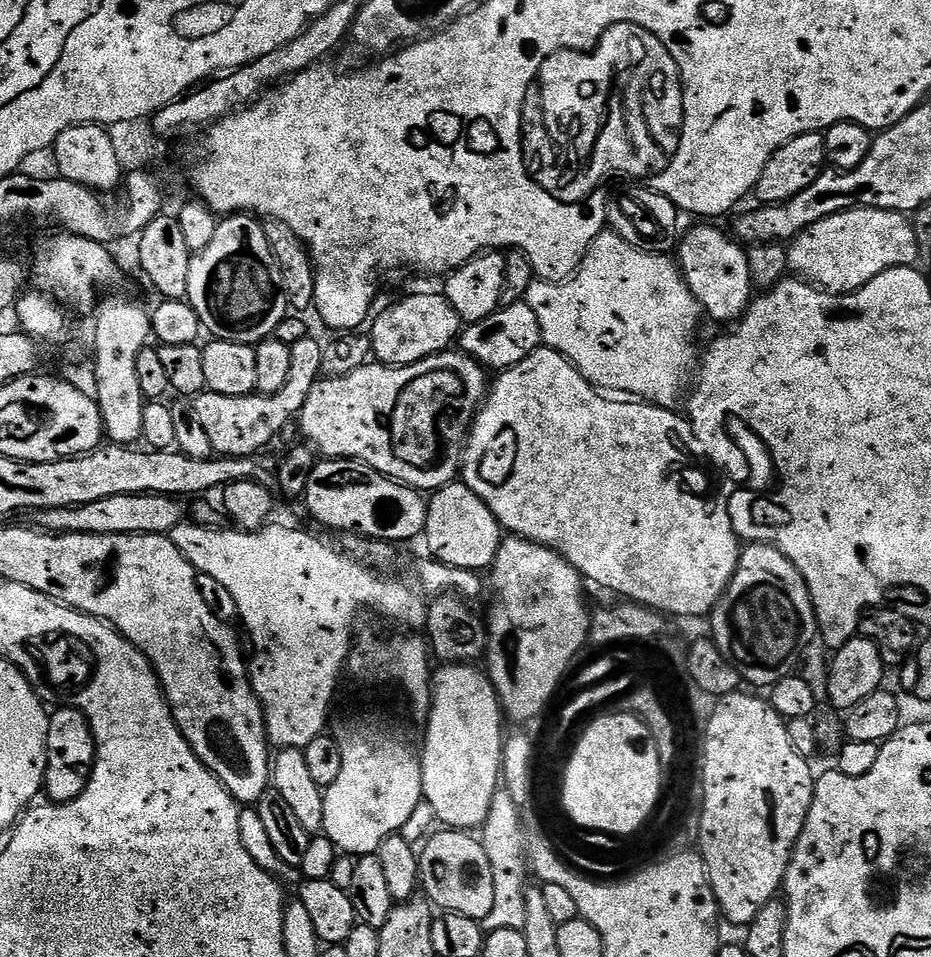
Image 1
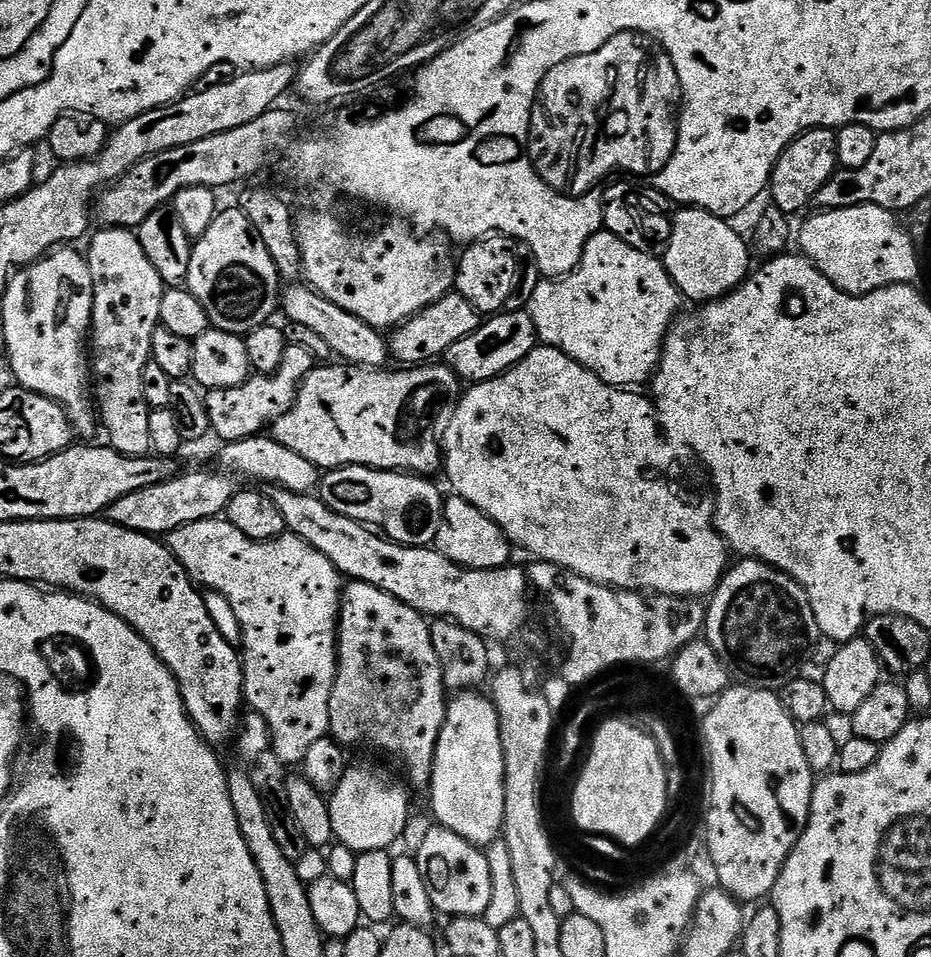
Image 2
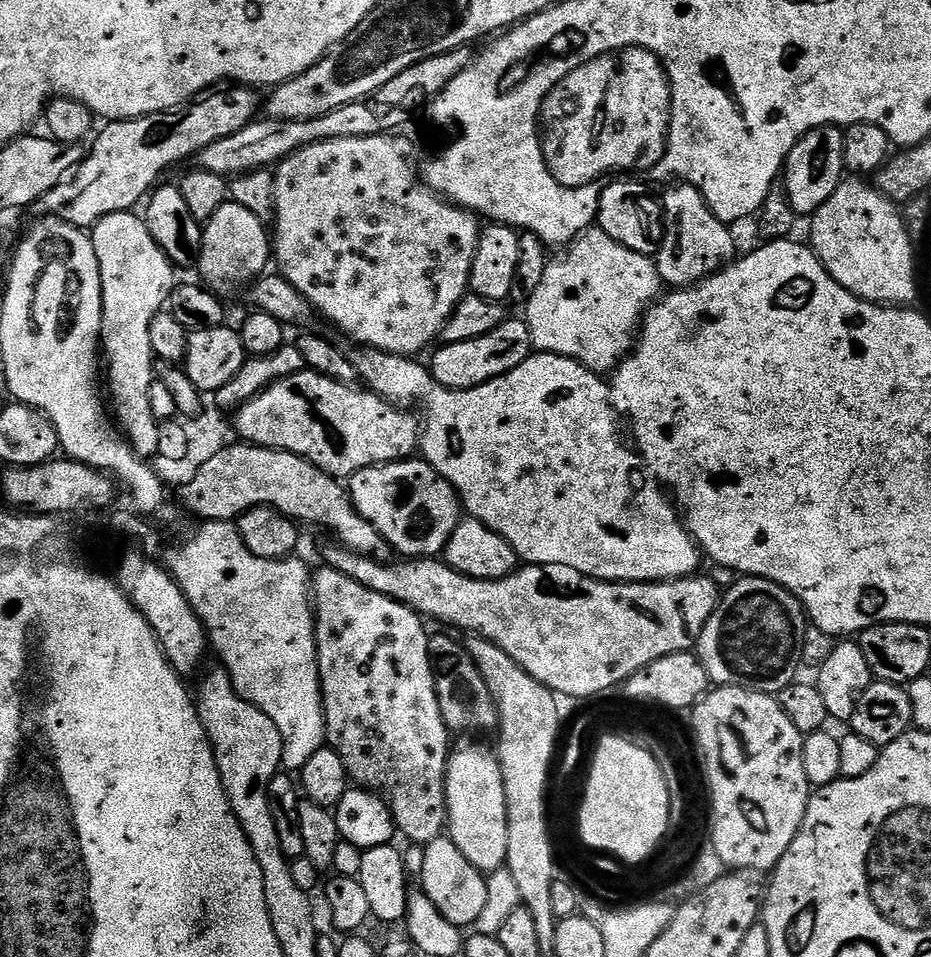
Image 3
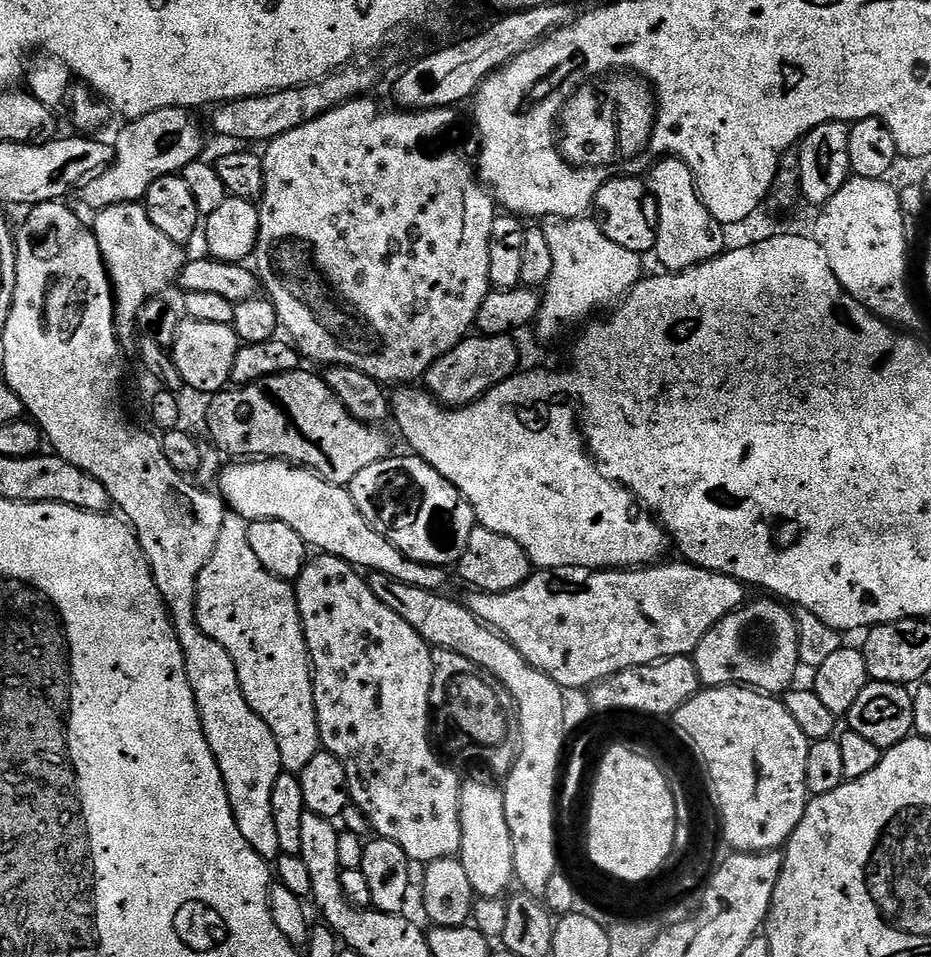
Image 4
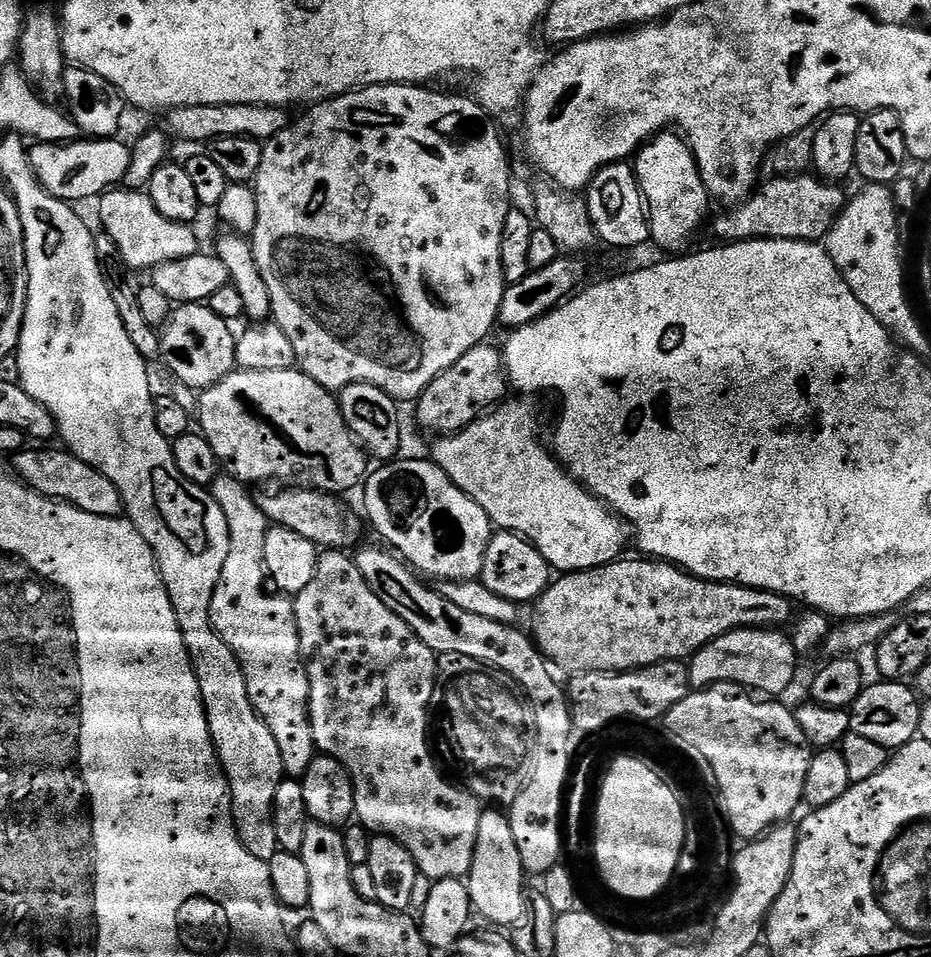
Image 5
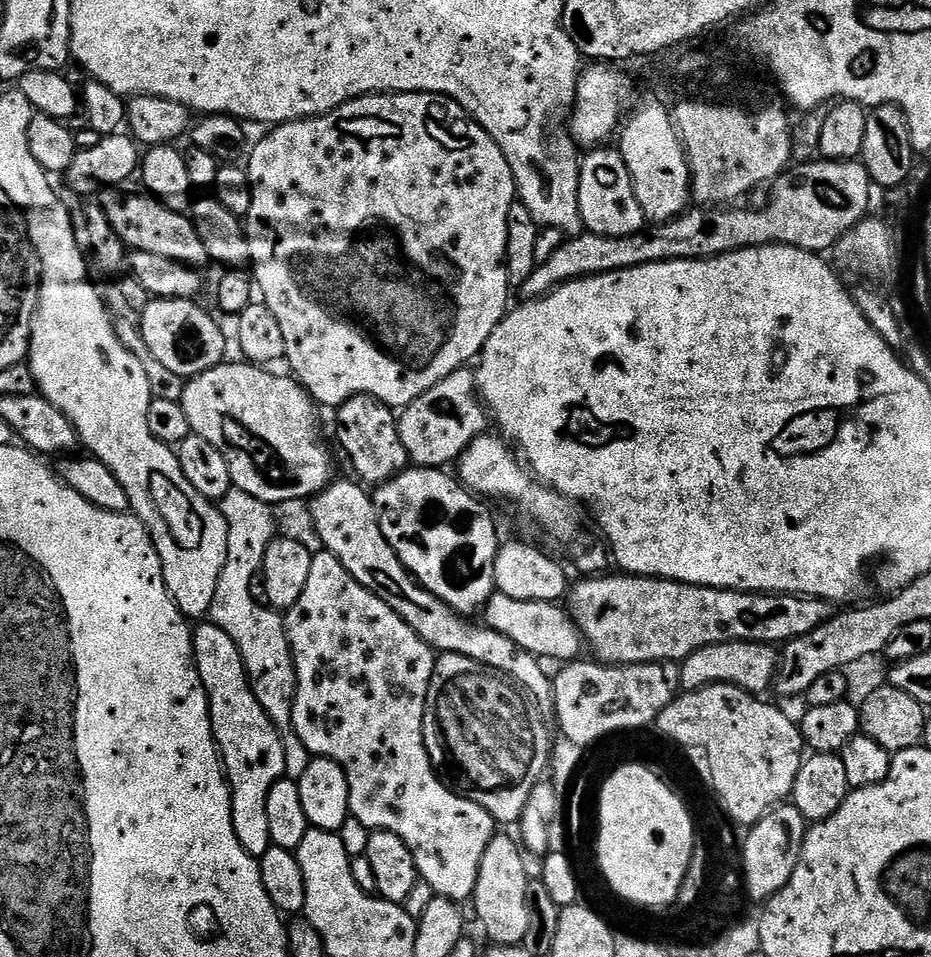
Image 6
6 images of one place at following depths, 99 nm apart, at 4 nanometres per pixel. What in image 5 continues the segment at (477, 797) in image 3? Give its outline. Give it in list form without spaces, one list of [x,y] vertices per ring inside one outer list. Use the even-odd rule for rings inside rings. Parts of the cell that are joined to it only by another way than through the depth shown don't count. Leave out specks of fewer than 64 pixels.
[[[500,810],[481,811],[478,822],[478,834],[474,846],[474,862],[466,877],[468,893],[477,917],[489,920],[489,925],[514,926],[524,913],[524,893],[526,891],[526,873],[522,858],[518,854],[518,845],[514,842],[514,830],[510,830],[507,815]]]

